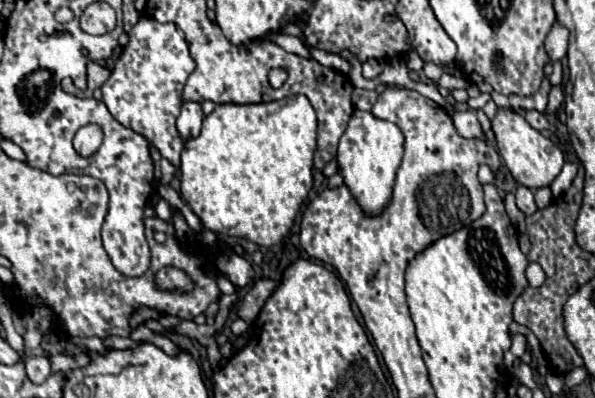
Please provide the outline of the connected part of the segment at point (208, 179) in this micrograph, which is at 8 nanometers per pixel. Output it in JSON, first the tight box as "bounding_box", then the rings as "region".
{"bounding_box":[180,96,316,246],"region":[[[306,96],[268,104],[222,104],[204,118],[200,136],[188,140],[182,150],[180,194],[208,230],[246,238],[258,246],[272,246],[290,232],[302,202],[312,190],[314,150],[316,114]]]}

